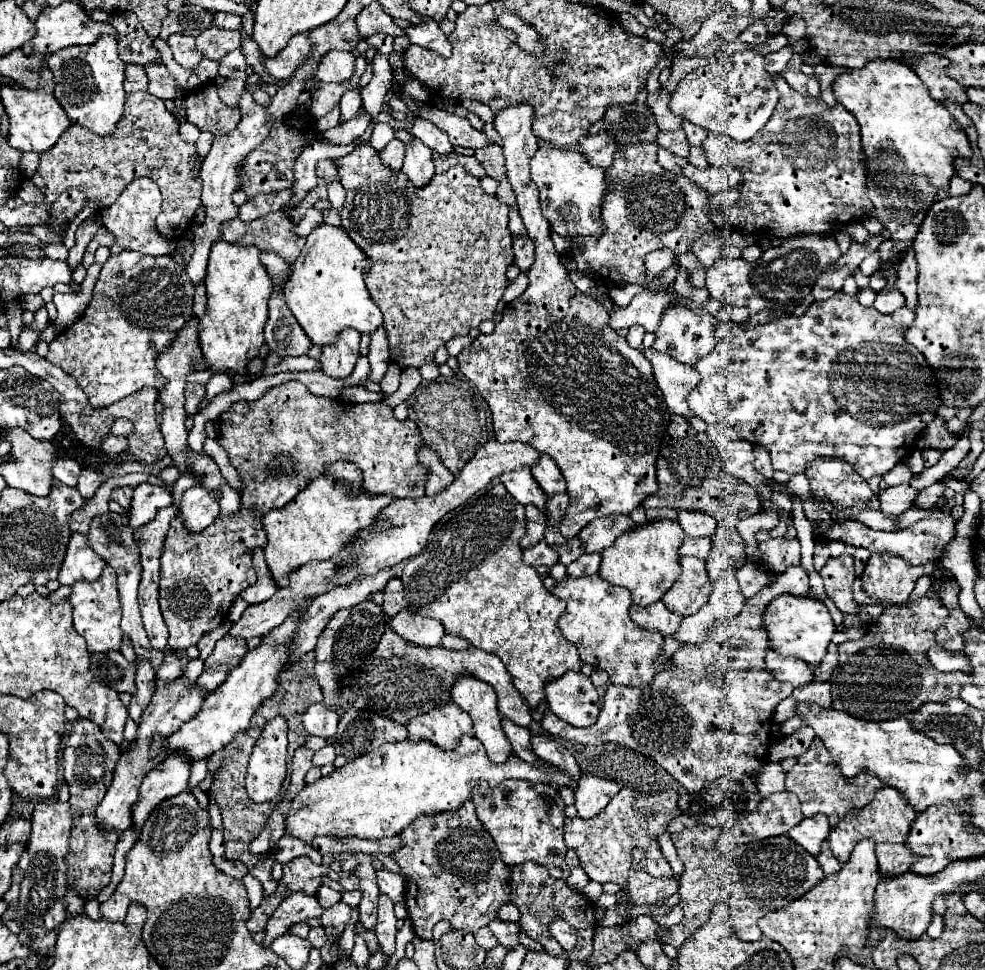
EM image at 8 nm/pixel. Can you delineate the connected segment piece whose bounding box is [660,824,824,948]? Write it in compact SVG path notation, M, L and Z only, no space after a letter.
M700 824L694 828L694 854L686 854L686 830L672 834L678 858L684 862L684 874L680 876L680 904L684 910L684 920L678 926L670 928L670 932L660 934L660 940L664 944L680 948L682 942L708 920L710 910L716 902L728 900L734 924L744 924L750 928L756 926L756 922L766 912L790 904L824 878L824 872L818 866L816 858L810 856L810 852L806 852L802 846L794 844L794 840L790 840L786 834L738 846L730 854L718 850L718 838L718 826L712 828Z

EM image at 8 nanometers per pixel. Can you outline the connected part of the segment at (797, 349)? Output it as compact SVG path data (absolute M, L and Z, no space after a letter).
M838 291L836 296L832 296L826 302L812 302L810 308L800 316L786 316L782 320L772 320L764 326L752 328L742 332L740 326L732 328L728 332L728 336L724 336L718 344L718 348L714 352L710 352L710 356L698 360L696 364L690 362L680 362L687 366L696 368L696 372L700 374L700 382L698 388L694 388L694 392L690 392L688 406L692 408L692 412L696 416L700 416L706 424L712 422L726 422L730 424L742 438L750 440L756 446L764 446L770 452L772 458L772 466L774 470L782 470L792 474L800 474L806 470L806 464L812 462L818 456L838 456L842 460L848 460L850 466L854 466L854 470L864 478L870 480L874 476L884 476L888 470L892 470L900 460L906 458L904 450L912 450L914 448L914 440L918 438L918 432L922 432L922 428L926 428L926 424L930 424L930 420L936 418L936 410L942 404L942 398L938 396L938 388L936 388L936 376L934 370L930 368L930 364L926 364L926 358L906 342L904 332L908 328L908 322L904 322L902 318L898 318L896 314L880 314L874 306L866 308L862 306L856 298L852 300L852 296Z

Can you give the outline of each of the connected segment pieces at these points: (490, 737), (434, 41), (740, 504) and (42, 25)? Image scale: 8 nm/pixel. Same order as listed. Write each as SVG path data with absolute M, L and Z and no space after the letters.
M458 674L454 678L454 688L450 688L450 696L452 696L452 702L456 702L458 706L462 706L470 718L472 718L472 726L474 726L474 734L476 738L484 744L486 752L488 752L488 758L496 764L504 762L506 756L512 752L504 732L502 732L502 724L500 724L500 716L498 716L498 708L496 708L496 692L490 688L490 684L478 680L476 676L462 676Z
M422 18L422 24L408 26L406 36L410 38L412 44L434 50L440 56L450 56L450 40L448 40L448 36L430 18Z
M674 414L672 422L668 426L666 438L662 442L658 460L658 492L654 496L648 496L642 506L644 508L676 508L676 510L700 510L710 516L716 516L718 510L734 508L736 512L748 512L756 514L760 510L758 492L754 486L746 482L730 484L732 476L722 468L722 460L714 446L710 444L708 436L704 432L696 432L688 426L686 418Z
M62 2L60 6L46 6L38 18L36 18L36 36L32 40L28 40L24 46L22 46L22 52L24 54L42 54L42 56L50 56L66 46L82 46L82 44L94 44L96 42L96 36L98 34L112 34L112 36L118 36L118 30L108 24L108 22L94 22L92 18L86 16L86 12L74 4L74 2Z

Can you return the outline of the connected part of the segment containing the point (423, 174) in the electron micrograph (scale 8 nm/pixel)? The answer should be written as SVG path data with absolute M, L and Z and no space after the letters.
M420 140L408 142L406 144L406 158L402 172L408 176L408 180L414 186L426 186L432 176L434 176L434 166L432 166L432 150L422 144Z

